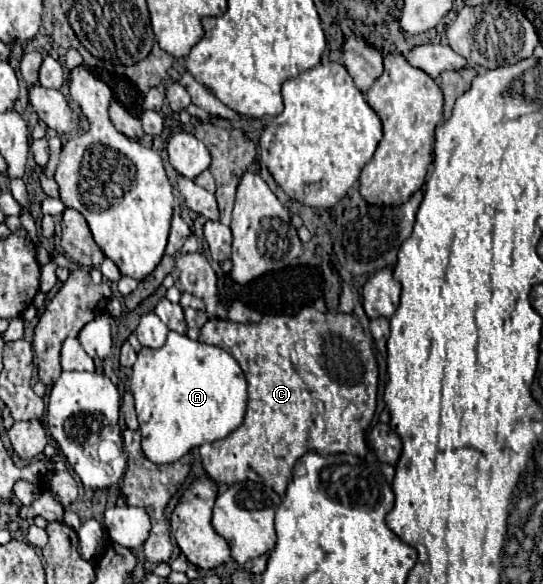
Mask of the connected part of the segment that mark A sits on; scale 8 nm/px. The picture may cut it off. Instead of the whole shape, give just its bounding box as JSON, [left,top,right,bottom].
[130,331,248,465]

